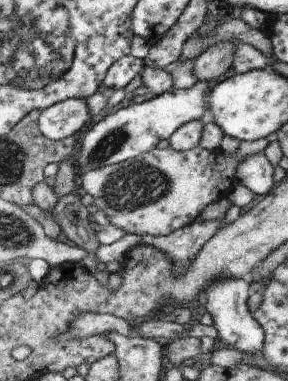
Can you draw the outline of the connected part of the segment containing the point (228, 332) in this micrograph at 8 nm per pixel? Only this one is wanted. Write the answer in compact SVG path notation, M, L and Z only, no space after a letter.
M227 278L227 280L219 280L211 288L207 288L206 293L207 298L209 298L208 310L214 318L220 339L229 346L235 346L239 352L245 352L245 354L262 352L266 333L247 308L247 298L251 294L249 284L241 278Z

